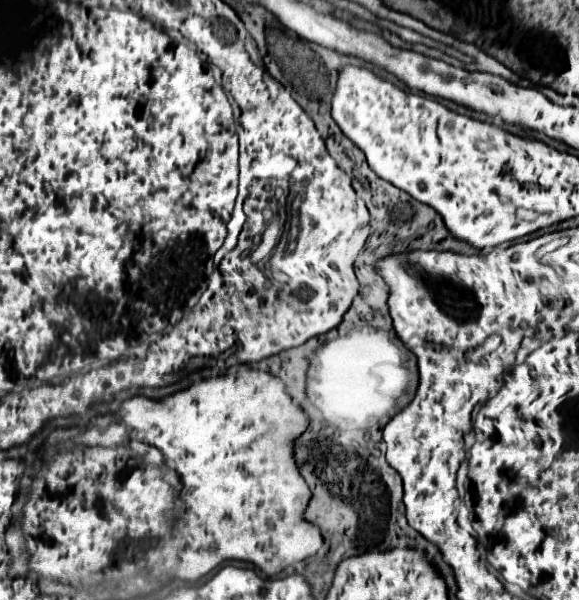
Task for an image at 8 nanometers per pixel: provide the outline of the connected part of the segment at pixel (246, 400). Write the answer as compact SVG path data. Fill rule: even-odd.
M242 367L242 369L238 369L236 375L218 375L218 377L212 377L212 379L204 379L200 383L192 383L190 387L186 387L186 389L174 393L174 395L168 395L164 399L158 399L158 401L138 395L122 404L117 413L117 419L118 421L125 420L128 430L132 431L132 439L138 439L138 441L144 441L148 445L158 447L162 451L162 455L166 457L166 465L180 473L180 479L182 479L182 485L184 485L182 497L186 501L186 511L180 513L174 530L184 533L186 547L180 553L180 565L178 565L178 571L176 571L178 579L196 581L212 571L216 565L224 563L224 561L254 563L262 573L266 573L270 577L270 575L280 573L284 567L288 567L292 563L298 563L298 561L304 561L304 559L316 555L318 549L322 547L322 541L324 541L322 531L318 529L318 525L308 523L304 519L304 511L306 511L306 505L310 501L310 489L308 489L306 481L302 479L302 475L298 473L298 465L294 461L294 441L306 431L308 415L292 401L284 383L276 375L266 373L266 371L258 371L258 369L250 369L250 367Z

